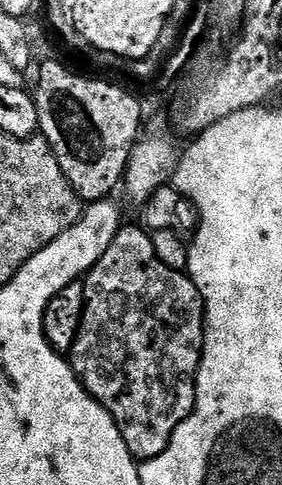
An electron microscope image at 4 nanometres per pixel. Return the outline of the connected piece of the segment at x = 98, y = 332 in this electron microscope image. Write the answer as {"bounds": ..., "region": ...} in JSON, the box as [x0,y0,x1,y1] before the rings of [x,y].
{"bounds":[70,225,204,461],"region":[[[140,225],[121,226],[114,241],[110,241],[110,249],[102,253],[83,284],[84,316],[70,352],[74,373],[88,393],[114,417],[132,458],[143,461],[158,457],[196,404],[196,370],[204,353],[202,297],[185,272],[170,269],[158,261],[152,236]]]}

